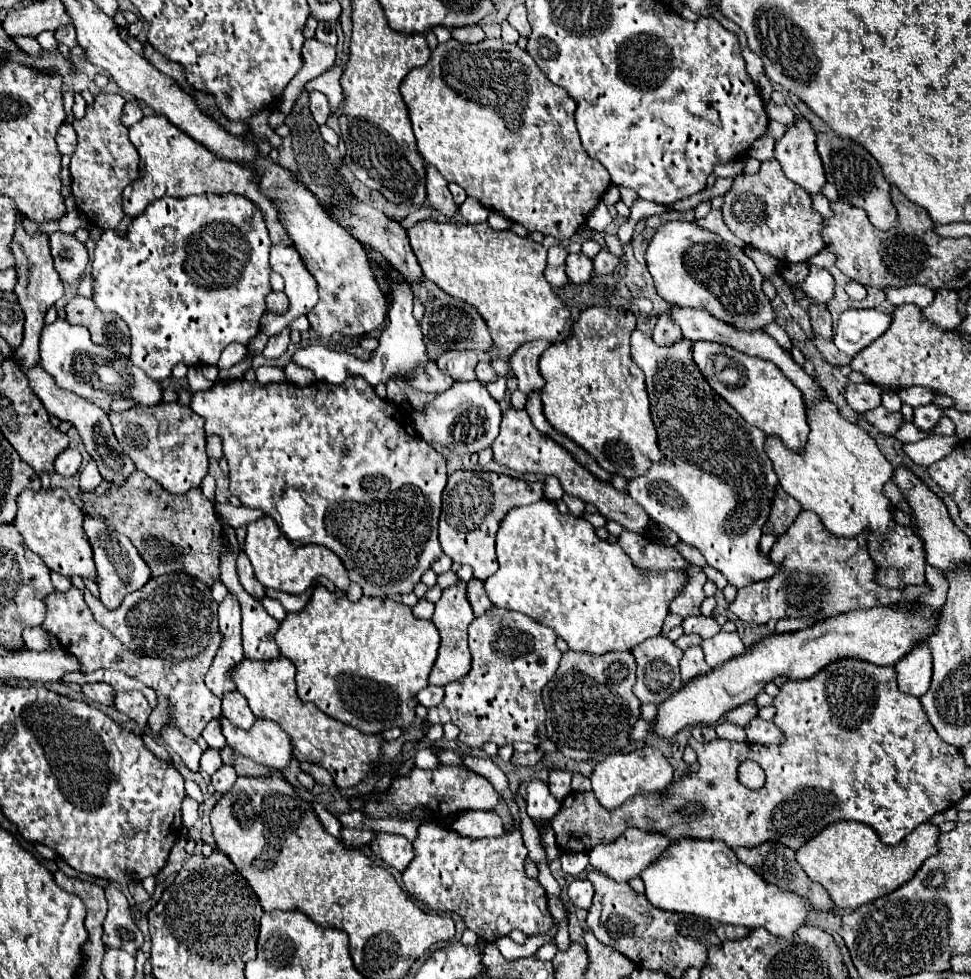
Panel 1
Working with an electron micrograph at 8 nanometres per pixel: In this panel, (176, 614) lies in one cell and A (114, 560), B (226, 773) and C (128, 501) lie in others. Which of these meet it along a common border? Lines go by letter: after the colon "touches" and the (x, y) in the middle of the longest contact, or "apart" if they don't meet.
A: touches (123, 598)
B: apart
C: touches (187, 575)

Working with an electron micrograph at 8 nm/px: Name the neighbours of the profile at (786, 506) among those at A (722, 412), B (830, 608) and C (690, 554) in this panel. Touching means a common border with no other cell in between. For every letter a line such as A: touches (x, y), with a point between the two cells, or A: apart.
A: touches (769, 510)
B: touches (790, 525)
C: apart

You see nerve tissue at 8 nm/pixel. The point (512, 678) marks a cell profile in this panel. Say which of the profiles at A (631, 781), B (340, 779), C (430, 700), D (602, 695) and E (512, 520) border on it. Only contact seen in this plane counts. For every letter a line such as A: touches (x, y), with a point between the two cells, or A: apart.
A: apart
B: touches (375, 762)
C: touches (440, 701)
D: touches (541, 696)
E: touches (528, 616)

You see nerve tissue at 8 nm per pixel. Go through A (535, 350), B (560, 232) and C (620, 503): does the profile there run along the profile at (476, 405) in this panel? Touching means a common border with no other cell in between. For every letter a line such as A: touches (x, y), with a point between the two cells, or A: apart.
A: apart
B: apart
C: touches (499, 431)

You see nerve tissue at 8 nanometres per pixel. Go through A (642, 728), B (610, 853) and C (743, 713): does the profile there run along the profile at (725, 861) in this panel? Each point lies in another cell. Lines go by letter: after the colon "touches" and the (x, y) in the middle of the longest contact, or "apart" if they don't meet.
A: apart
B: touches (658, 857)
C: apart

